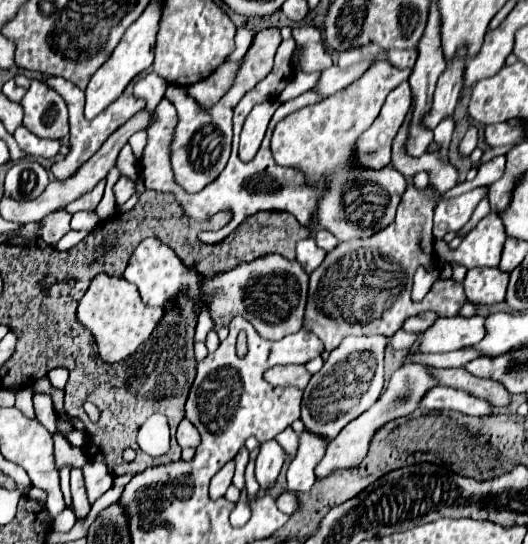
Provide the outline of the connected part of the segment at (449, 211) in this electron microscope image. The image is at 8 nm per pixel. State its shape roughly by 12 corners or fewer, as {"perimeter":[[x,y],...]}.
{"perimeter":[[489,186],[439,202],[435,240],[469,222]]}

